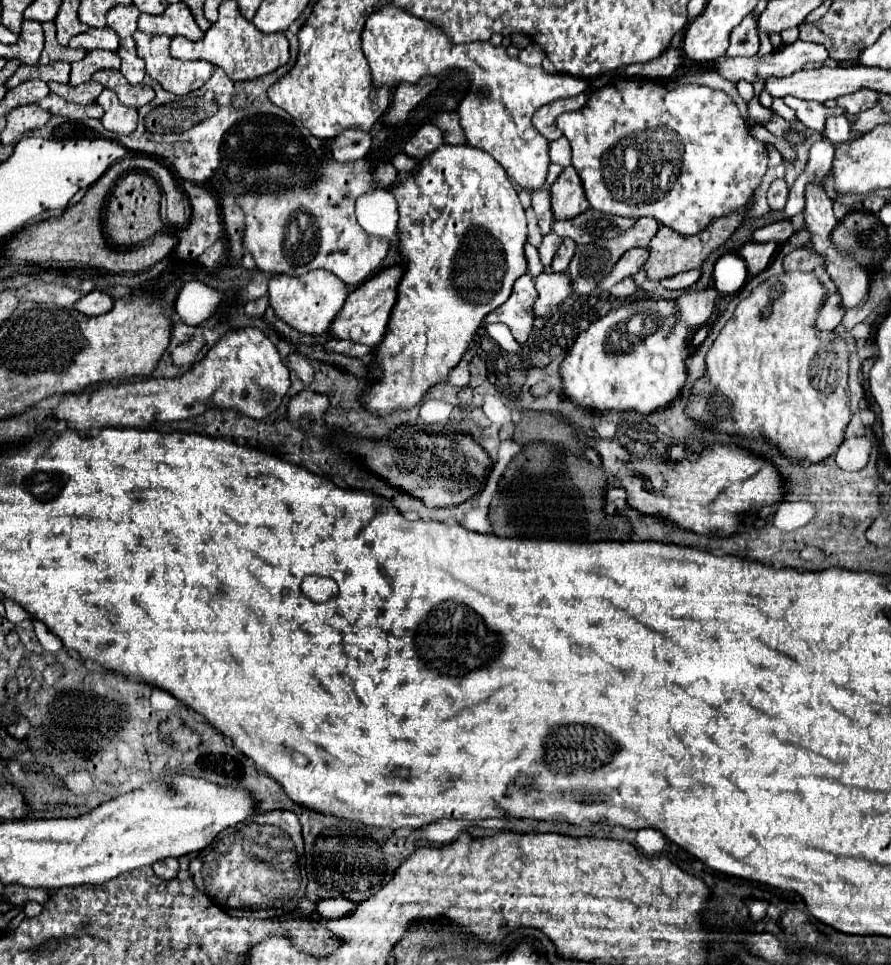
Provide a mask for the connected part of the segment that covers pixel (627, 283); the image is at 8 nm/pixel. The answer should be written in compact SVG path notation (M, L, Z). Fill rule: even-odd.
M628 277L628 279L620 281L616 287L612 287L612 289L610 289L610 295L612 295L616 301L626 301L628 297L632 297L634 291L636 291L636 285L634 285L632 277Z

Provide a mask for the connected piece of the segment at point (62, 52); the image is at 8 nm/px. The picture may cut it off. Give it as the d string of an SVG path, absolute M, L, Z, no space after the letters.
M52 21L44 23L42 27L44 27L44 35L46 35L46 45L44 45L44 53L42 53L44 59L40 59L40 63L44 63L44 65L54 63L54 61L70 61L70 63L74 63L74 61L84 59L86 51L64 47L64 45L58 43L58 39L56 39L56 27L54 27Z

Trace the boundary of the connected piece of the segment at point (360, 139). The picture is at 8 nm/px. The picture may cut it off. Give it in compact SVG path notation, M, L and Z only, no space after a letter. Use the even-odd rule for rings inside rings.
M346 129L332 141L332 155L336 161L356 161L362 159L370 149L370 133L360 129Z

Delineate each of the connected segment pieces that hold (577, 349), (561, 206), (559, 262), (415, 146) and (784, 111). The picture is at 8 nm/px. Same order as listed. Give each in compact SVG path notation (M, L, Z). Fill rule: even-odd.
M634 301L612 309L578 335L560 365L564 397L586 411L636 411L654 413L664 409L686 381L686 347L690 327L678 321L672 301L644 305ZM650 307L650 313L648 309Z
M572 165L566 167L554 181L550 197L552 197L554 221L574 219L588 209L588 201L584 199L584 191L580 187L580 177L576 175Z
M566 237L566 239L562 241L562 245L560 245L554 261L552 261L552 271L554 271L554 273L564 273L564 271L568 269L568 265L570 265L572 257L574 257L574 251L576 251L576 241Z
M426 123L424 127L418 129L418 133L412 137L412 141L407 142L404 146L404 152L415 159L422 159L422 155L432 153L432 149L440 147L442 143L444 141L442 141L440 129ZM430 137L432 137L432 143L430 143Z
M774 98L771 108L789 123L793 124L797 121L794 111L783 102L782 98Z

